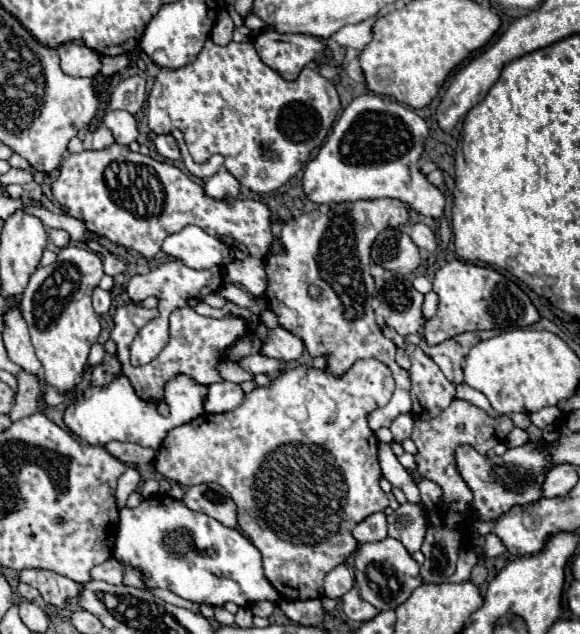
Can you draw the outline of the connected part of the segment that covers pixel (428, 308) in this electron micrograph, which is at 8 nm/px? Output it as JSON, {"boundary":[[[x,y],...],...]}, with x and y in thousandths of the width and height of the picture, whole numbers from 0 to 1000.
{"boundary":[[[734,464],[731,467],[731,479],[728,479],[728,498],[734,505],[741,505],[752,495],[752,483],[755,483],[755,467],[752,464]]]}

